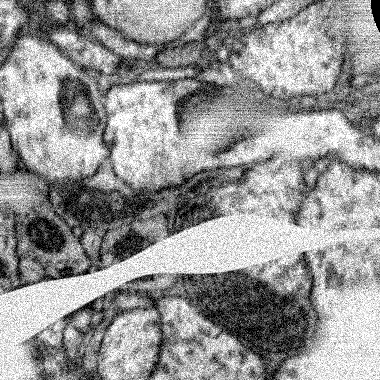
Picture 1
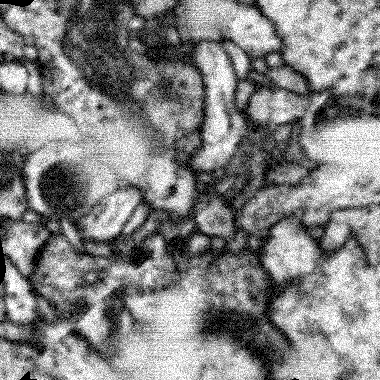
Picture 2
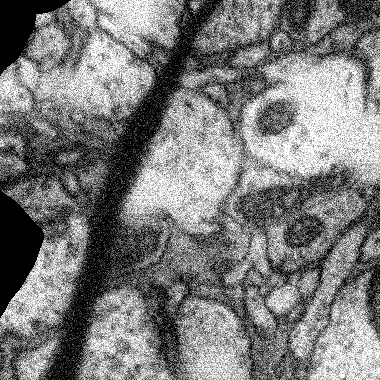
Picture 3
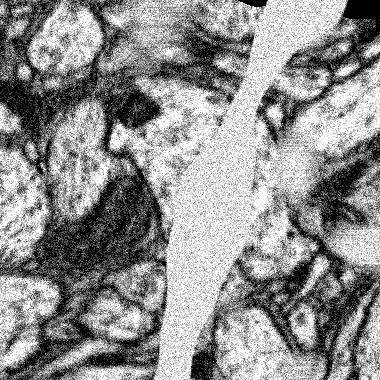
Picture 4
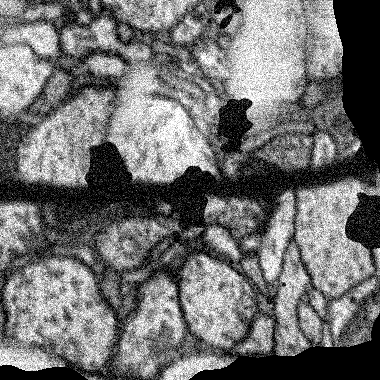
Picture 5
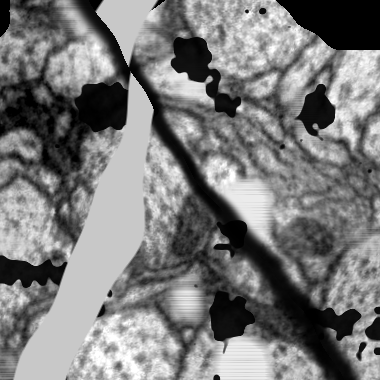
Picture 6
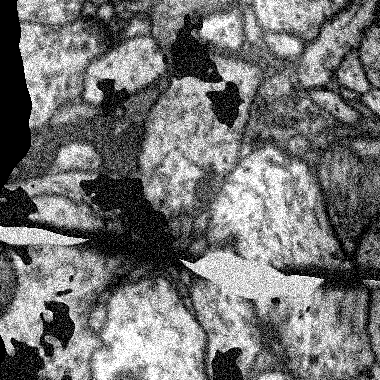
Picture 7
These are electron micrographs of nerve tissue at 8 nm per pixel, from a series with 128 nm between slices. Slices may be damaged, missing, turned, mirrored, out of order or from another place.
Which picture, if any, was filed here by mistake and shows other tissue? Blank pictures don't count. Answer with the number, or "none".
2

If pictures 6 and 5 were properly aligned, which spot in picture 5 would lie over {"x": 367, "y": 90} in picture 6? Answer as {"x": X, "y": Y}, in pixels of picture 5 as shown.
{"x": 286, "y": 19}

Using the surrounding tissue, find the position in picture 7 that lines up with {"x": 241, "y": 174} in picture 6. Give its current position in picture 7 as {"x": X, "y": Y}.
{"x": 285, "y": 134}

